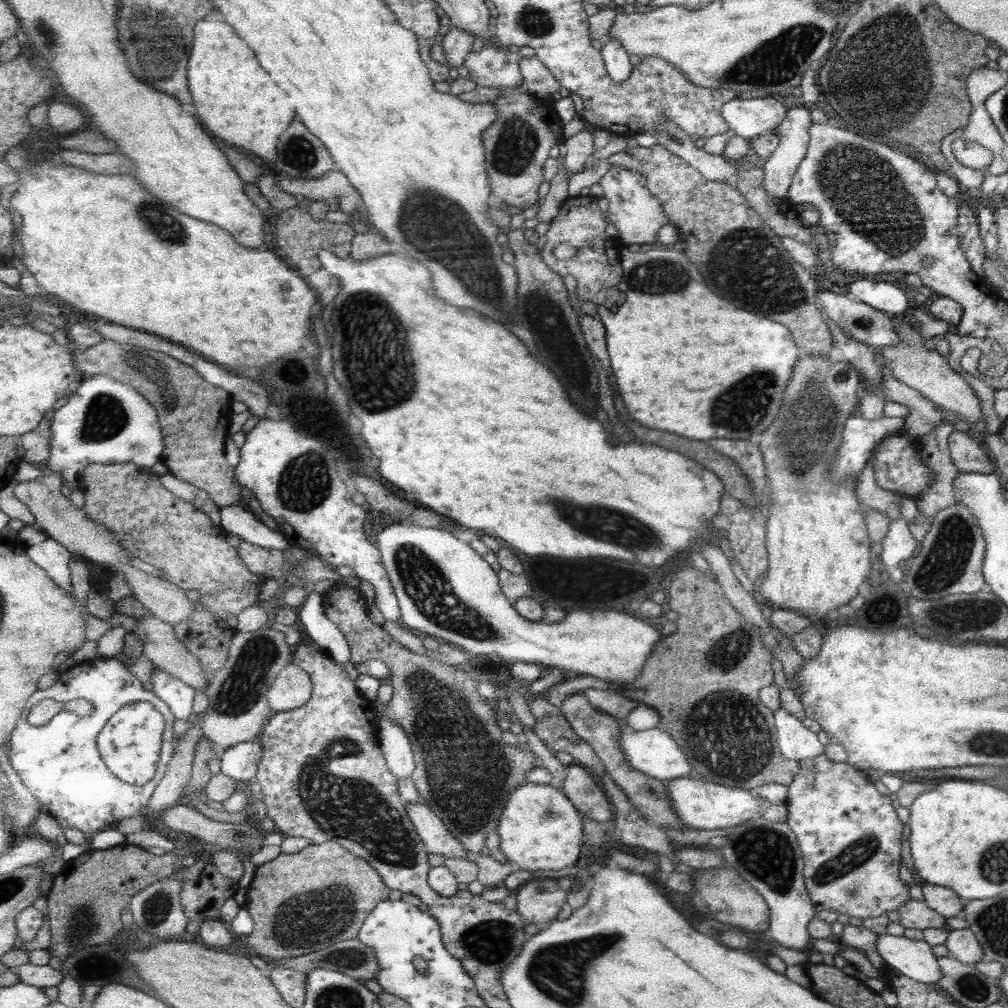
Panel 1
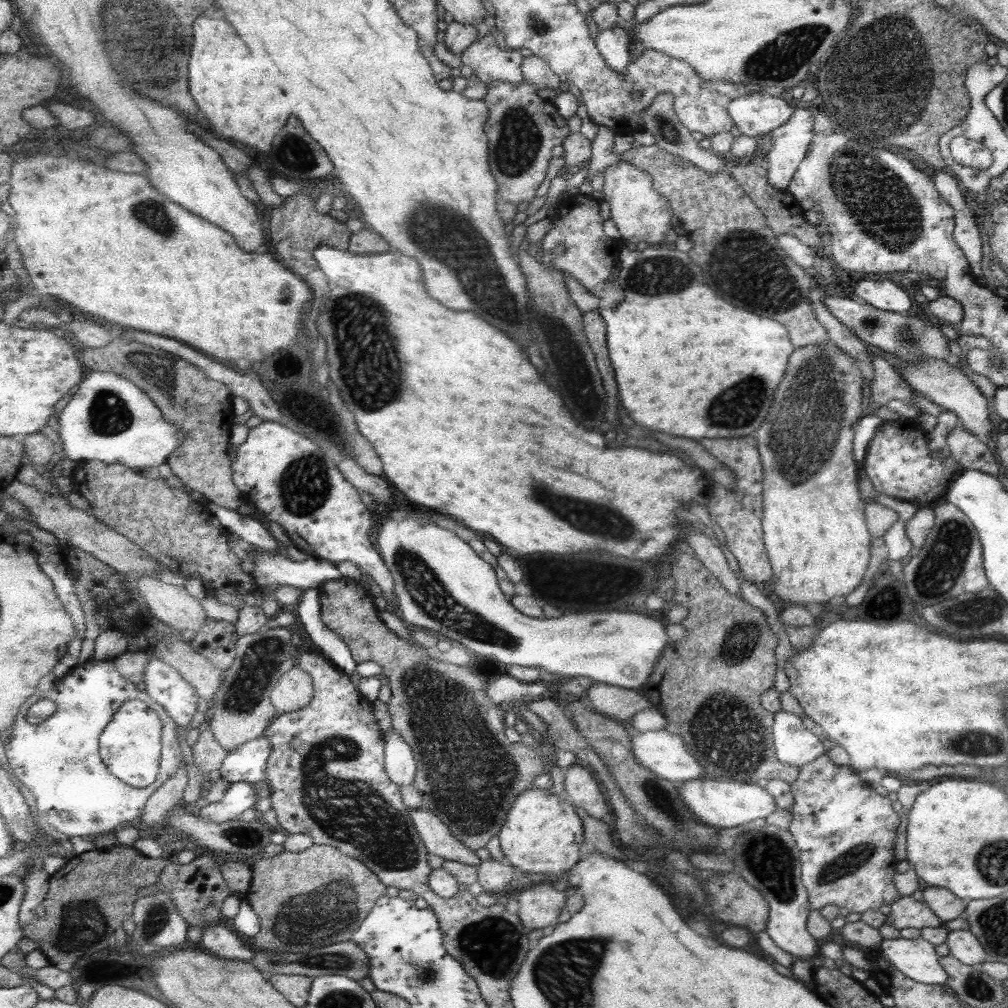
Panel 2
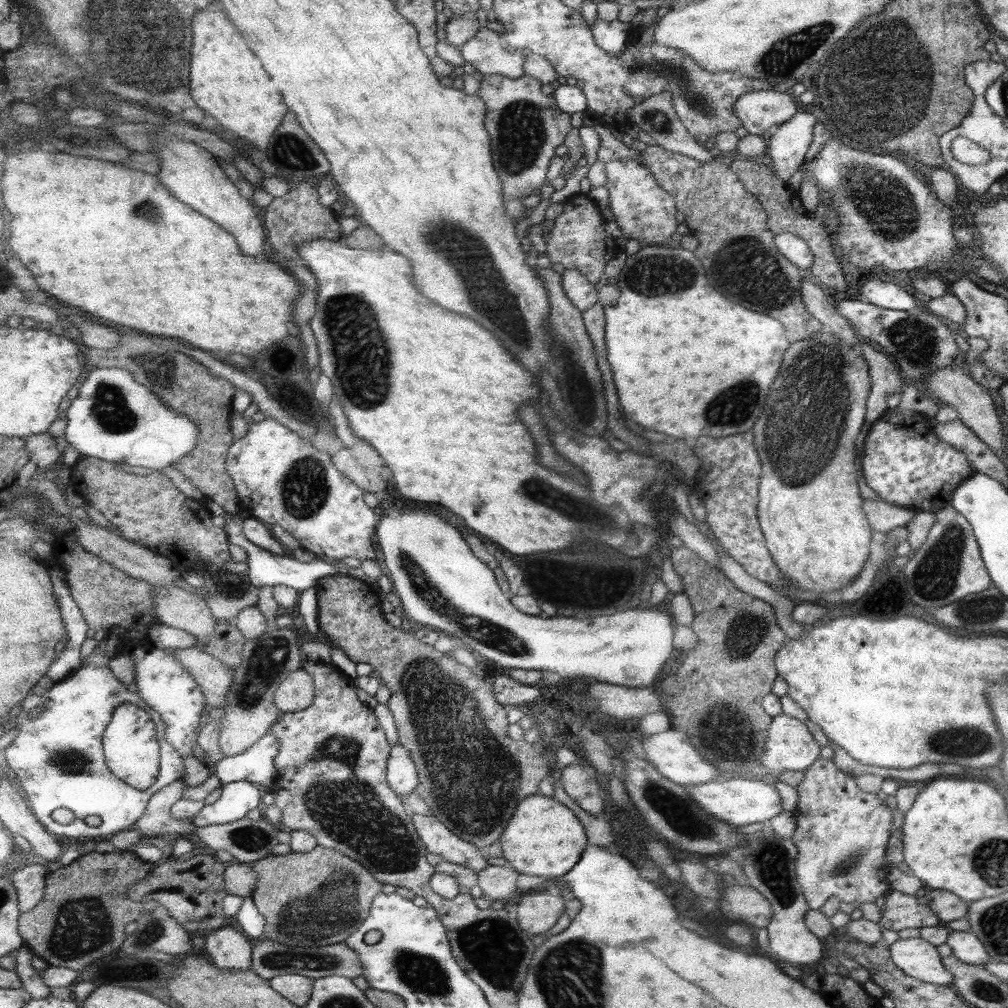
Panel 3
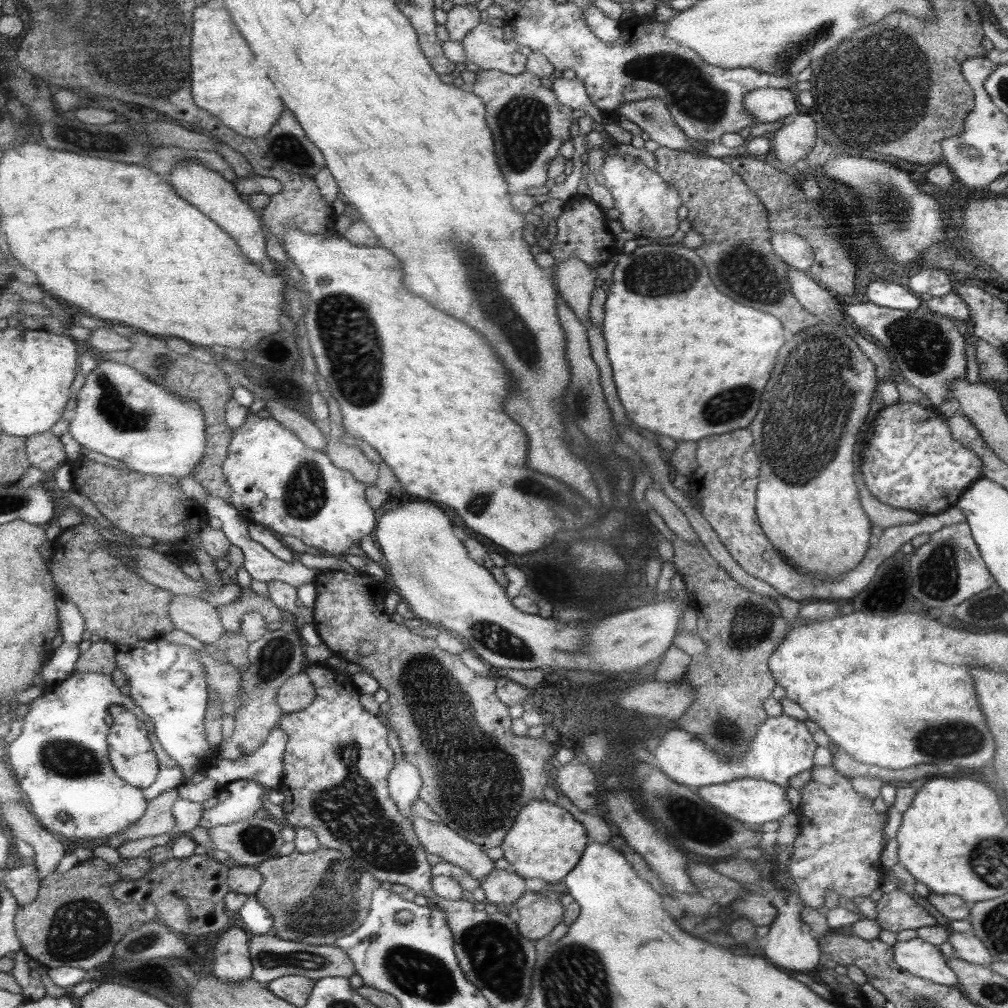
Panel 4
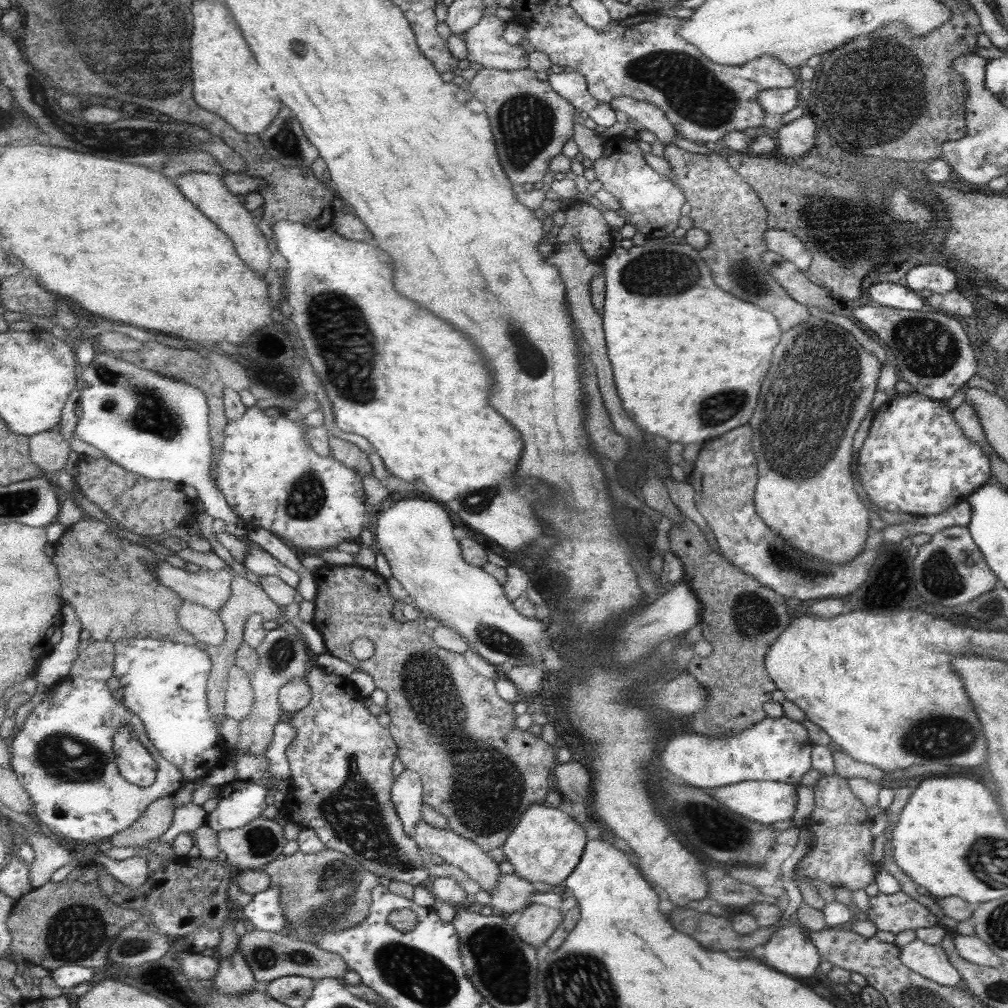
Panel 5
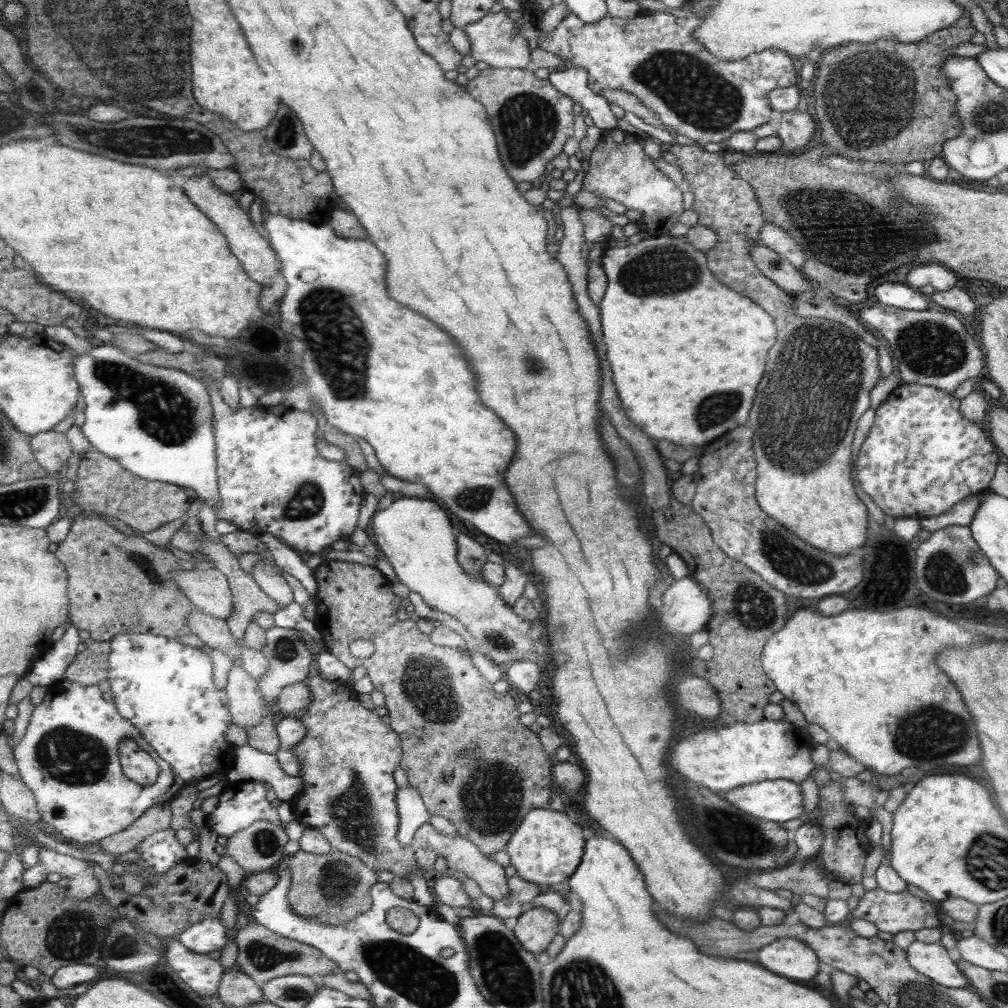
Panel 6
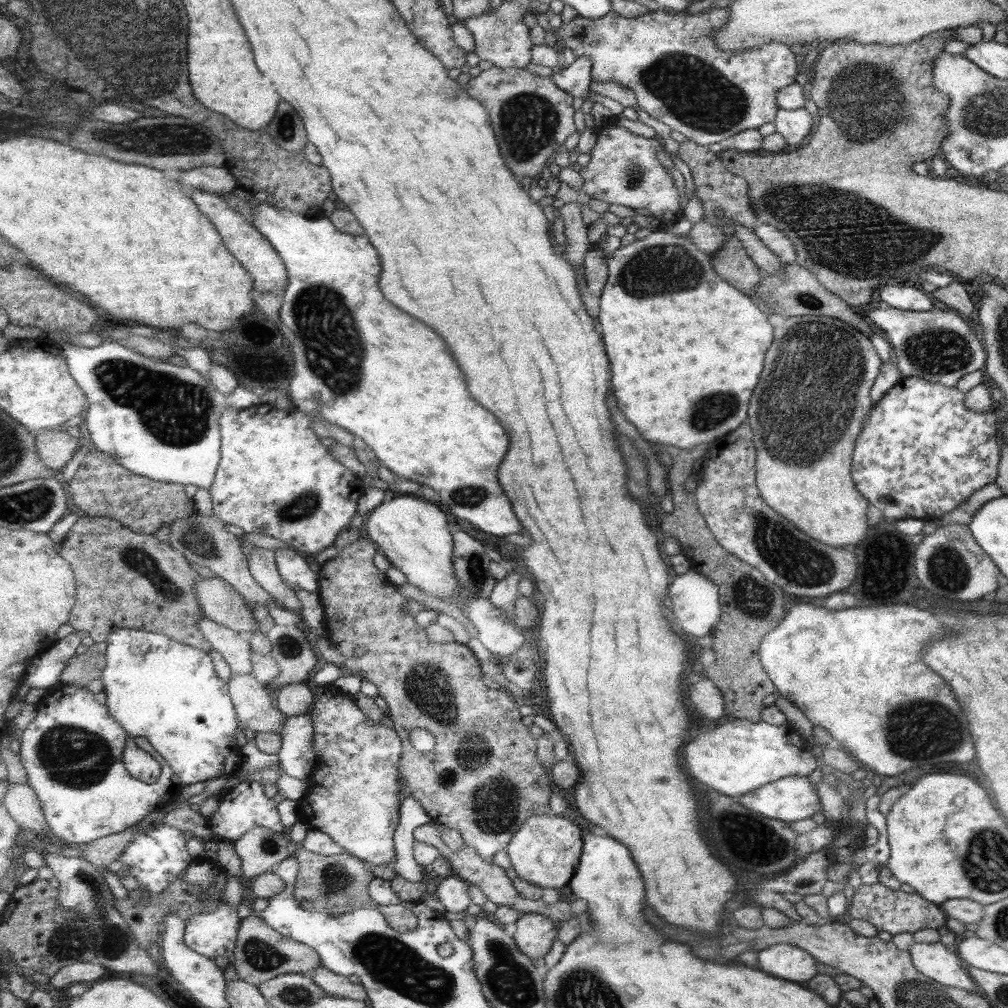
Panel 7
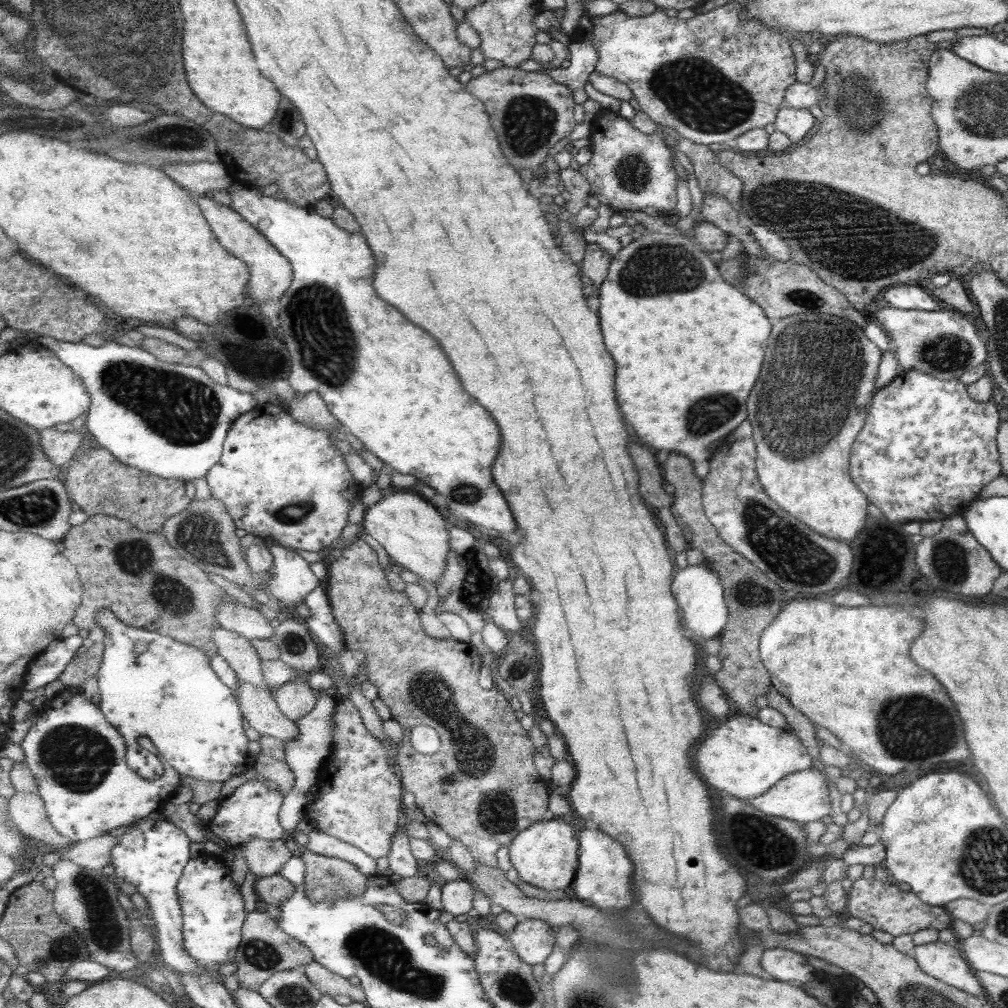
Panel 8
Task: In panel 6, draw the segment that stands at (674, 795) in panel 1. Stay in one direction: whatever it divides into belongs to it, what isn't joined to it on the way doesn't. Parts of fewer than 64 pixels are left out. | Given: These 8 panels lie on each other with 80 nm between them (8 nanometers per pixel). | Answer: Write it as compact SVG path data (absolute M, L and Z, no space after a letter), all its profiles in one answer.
M775 779L740 786L725 792L725 800L753 818L773 822L782 823L803 814L801 787L790 780Z

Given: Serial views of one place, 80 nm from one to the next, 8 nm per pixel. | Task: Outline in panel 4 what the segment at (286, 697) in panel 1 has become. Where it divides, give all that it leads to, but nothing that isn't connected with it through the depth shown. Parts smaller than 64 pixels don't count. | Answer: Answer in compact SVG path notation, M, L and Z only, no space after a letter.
M305 672L293 675L278 694L278 703L285 713L305 710L316 701L316 688Z

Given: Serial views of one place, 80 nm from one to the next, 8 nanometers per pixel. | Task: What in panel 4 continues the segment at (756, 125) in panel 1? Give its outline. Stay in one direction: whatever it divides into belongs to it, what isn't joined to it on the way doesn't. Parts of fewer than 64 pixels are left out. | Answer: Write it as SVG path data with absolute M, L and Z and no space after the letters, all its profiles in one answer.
M757 89L744 98L749 115L756 118L756 124L773 122L797 114L791 89Z

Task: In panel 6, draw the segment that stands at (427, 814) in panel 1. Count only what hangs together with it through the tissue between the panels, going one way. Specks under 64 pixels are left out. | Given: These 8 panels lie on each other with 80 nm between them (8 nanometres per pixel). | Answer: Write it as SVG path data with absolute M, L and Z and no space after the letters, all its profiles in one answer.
M425 823L419 828L415 836L416 848L427 848L434 850L440 858L445 858L447 866L452 869L461 871L469 878L472 878L479 884L482 891L494 901L507 898L512 890L509 888L507 876L505 876L505 867L495 863L491 856L488 856L477 846L477 843L471 842L467 838L459 836L449 836L441 834L431 823Z

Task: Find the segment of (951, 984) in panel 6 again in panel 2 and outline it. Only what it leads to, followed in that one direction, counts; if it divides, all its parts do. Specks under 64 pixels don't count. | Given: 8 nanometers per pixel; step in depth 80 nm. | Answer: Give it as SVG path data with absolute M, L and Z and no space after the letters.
M920 936L913 939L883 939L879 943L879 951L890 963L893 968L897 969L907 978L913 979L915 982L921 982L926 985L943 985L947 980L945 971L938 963L938 956L933 950L934 945L929 944Z

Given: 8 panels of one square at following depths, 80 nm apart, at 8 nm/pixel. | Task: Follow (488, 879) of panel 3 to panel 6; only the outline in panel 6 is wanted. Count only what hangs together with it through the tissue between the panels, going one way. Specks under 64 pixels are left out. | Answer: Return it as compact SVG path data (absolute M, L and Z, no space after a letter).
M518 874L508 878L512 893L507 898L493 902L493 914L500 919L519 918L524 911L532 906L537 894L543 893L538 884L521 878Z

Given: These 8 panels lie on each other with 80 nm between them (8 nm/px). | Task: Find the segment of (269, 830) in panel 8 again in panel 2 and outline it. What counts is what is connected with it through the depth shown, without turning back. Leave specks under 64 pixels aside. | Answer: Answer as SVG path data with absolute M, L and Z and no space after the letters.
M249 782L231 783L225 796L216 803L209 803L205 808L197 811L205 820L213 822L229 822L235 820L239 814L247 812L249 808L255 808L262 791Z

